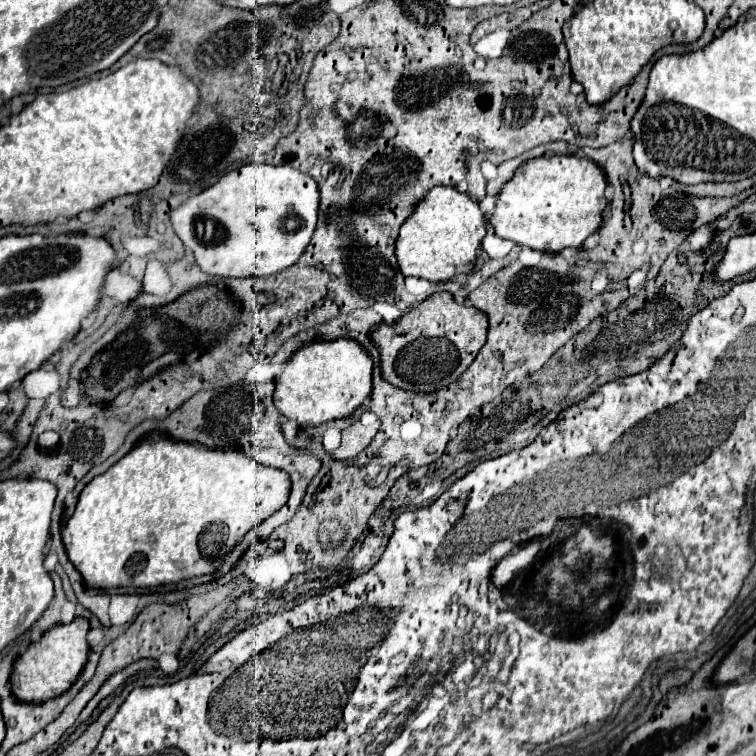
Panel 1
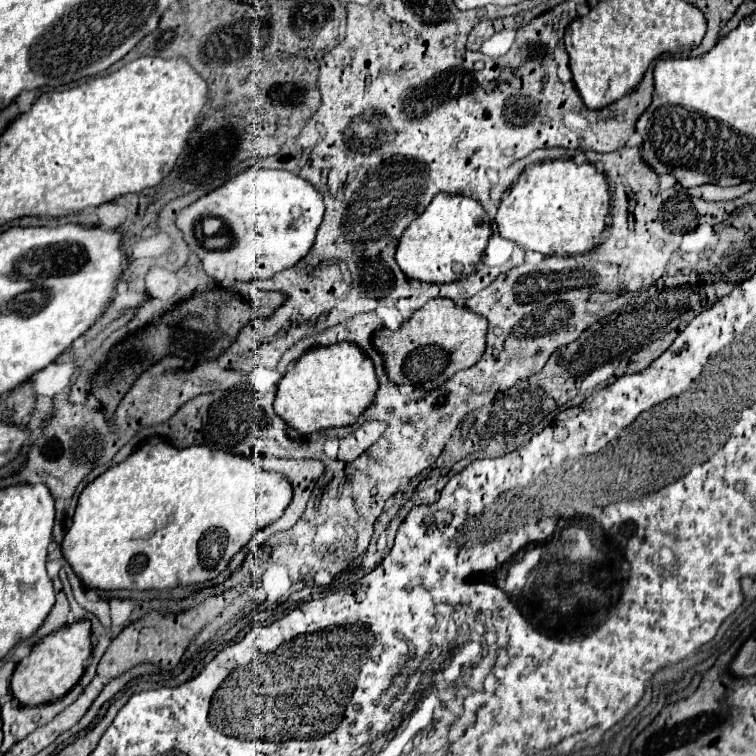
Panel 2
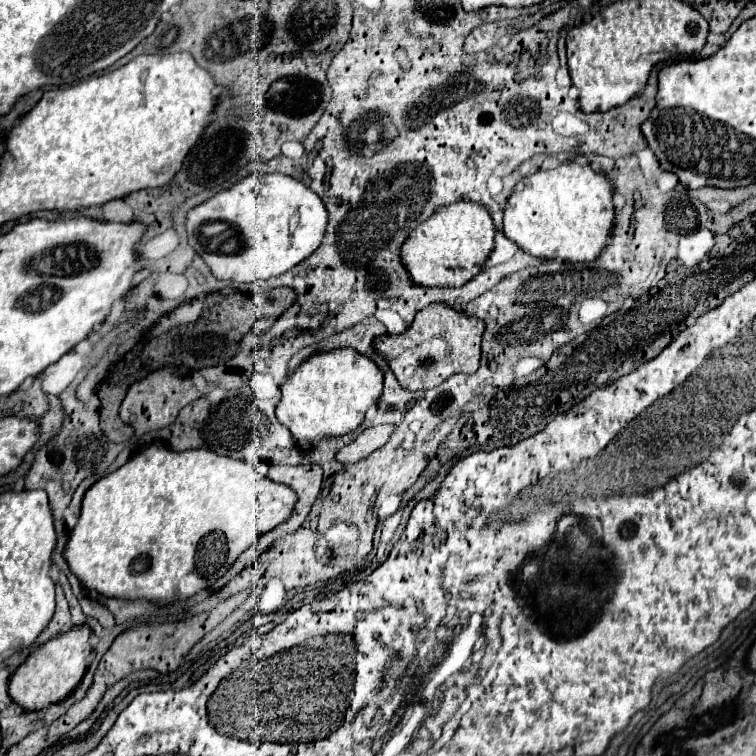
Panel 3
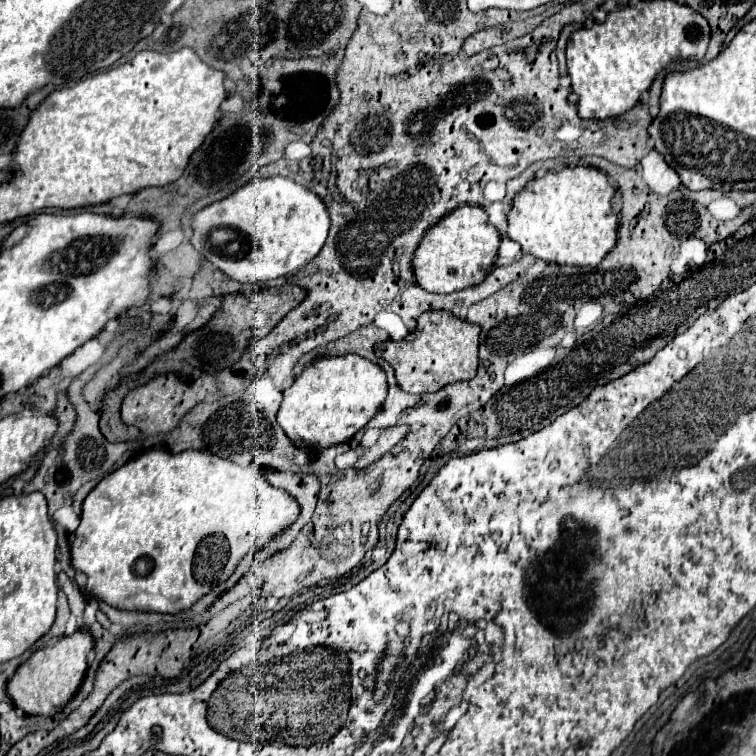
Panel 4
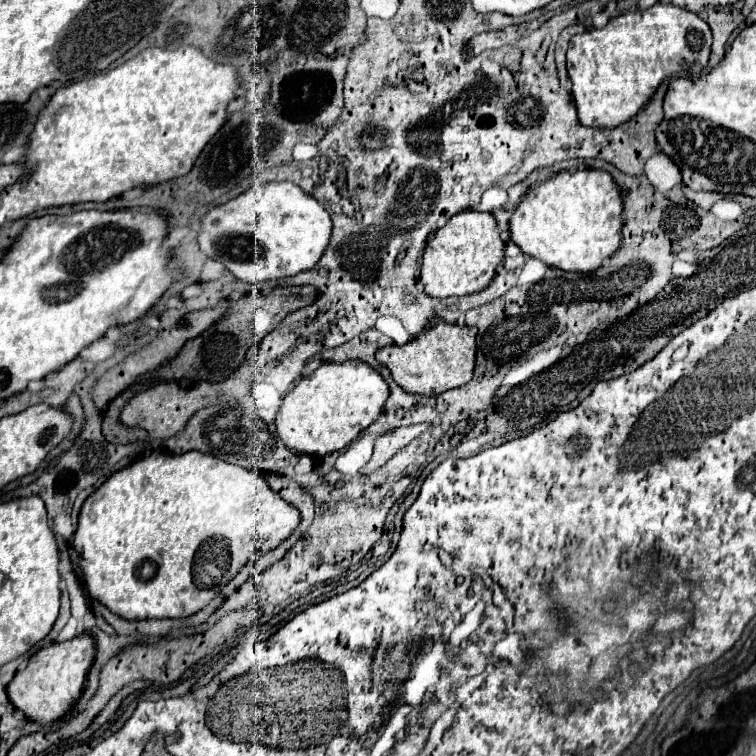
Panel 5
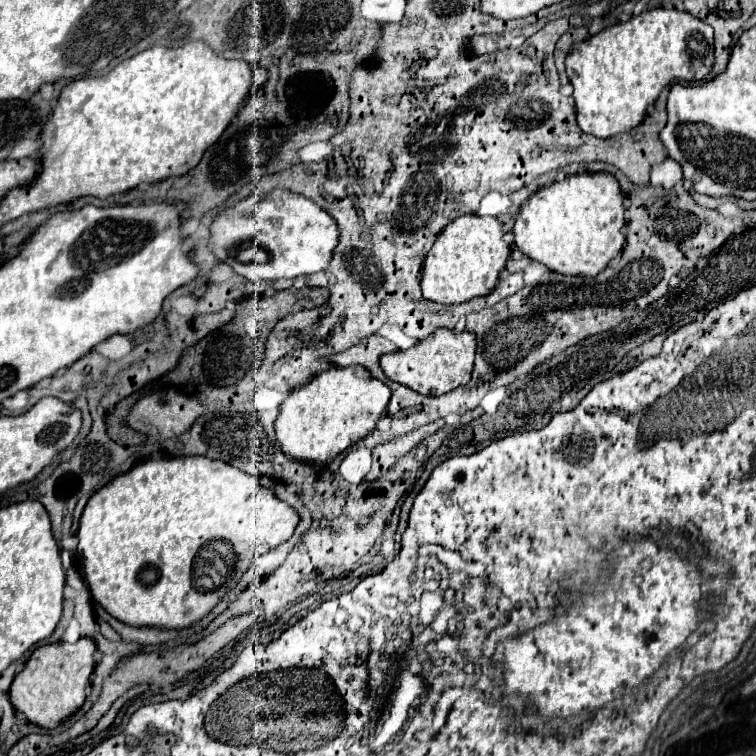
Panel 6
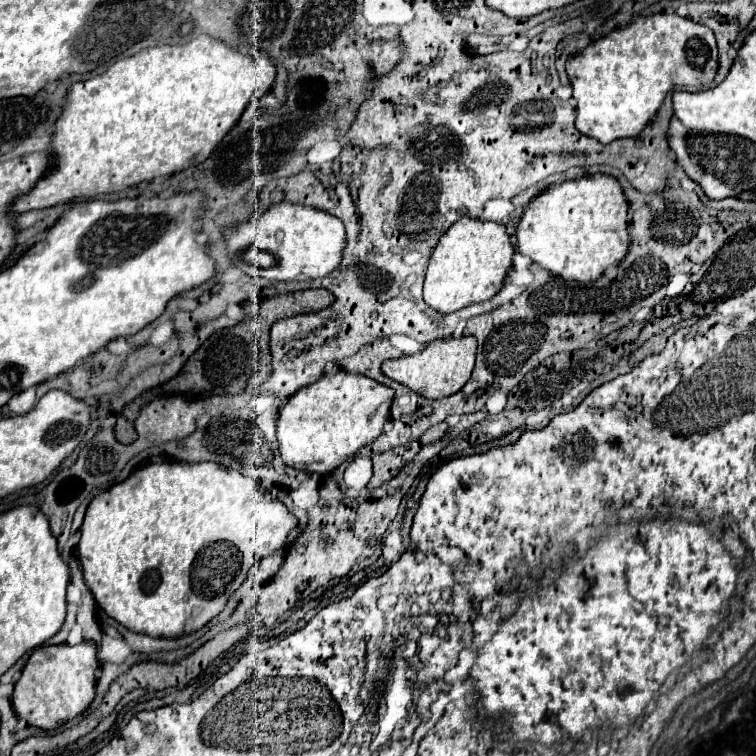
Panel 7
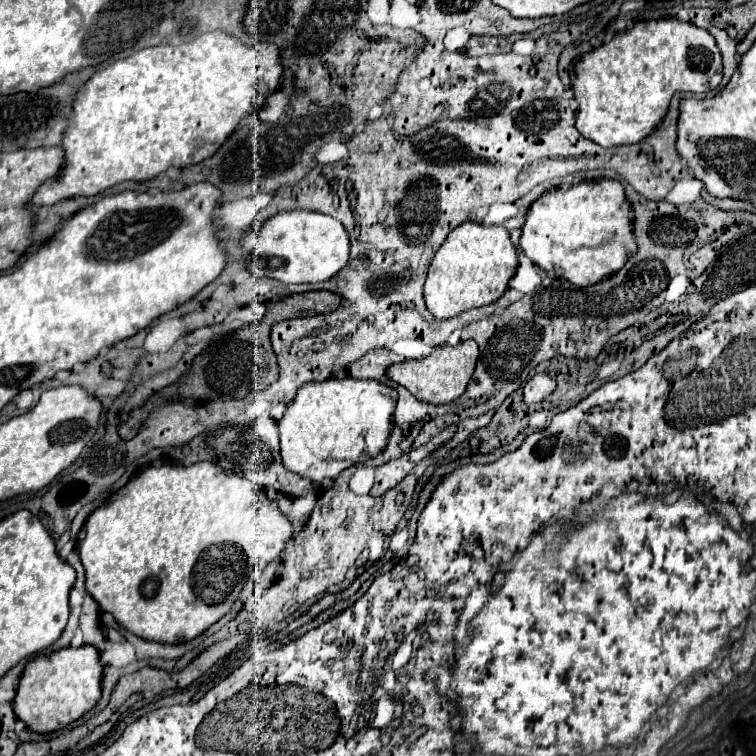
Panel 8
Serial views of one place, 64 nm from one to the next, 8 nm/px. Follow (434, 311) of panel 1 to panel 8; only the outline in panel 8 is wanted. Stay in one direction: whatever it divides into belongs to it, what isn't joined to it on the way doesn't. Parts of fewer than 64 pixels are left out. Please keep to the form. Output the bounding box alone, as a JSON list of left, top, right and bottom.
[388,340,478,404]

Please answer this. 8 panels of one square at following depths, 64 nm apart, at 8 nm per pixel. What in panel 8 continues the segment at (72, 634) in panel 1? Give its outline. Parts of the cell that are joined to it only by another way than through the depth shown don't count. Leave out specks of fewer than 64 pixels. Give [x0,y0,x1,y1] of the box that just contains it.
[12,646,102,734]

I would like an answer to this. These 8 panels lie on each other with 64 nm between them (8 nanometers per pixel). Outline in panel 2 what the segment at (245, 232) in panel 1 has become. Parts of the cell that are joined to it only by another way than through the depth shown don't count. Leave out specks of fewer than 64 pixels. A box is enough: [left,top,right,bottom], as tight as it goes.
[176,166,324,282]

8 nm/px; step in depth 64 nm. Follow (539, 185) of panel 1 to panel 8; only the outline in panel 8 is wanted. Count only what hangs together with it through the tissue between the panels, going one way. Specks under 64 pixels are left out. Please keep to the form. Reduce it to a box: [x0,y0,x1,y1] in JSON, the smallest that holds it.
[520,178,636,286]

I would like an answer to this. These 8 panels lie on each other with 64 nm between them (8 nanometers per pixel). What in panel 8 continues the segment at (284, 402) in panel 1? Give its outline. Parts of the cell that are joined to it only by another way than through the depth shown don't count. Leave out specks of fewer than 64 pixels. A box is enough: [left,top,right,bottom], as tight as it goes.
[278,376,396,482]

